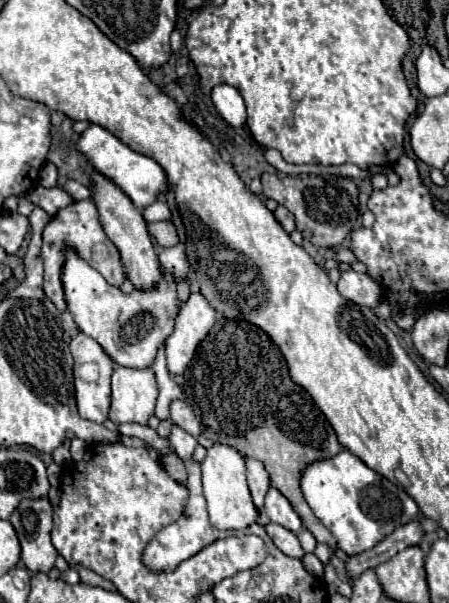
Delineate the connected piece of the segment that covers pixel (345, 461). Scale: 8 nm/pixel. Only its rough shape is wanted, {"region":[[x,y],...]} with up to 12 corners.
{"region":[[348,450],[300,486],[348,556],[418,514],[404,490]]}

